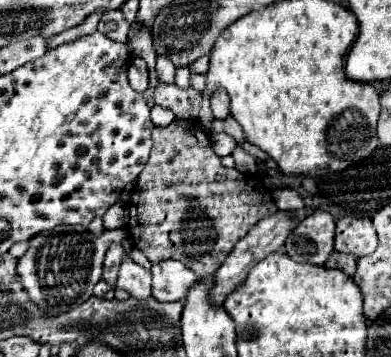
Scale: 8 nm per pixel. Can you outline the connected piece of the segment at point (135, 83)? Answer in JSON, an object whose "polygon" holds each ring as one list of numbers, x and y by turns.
{"polygon":[[140,57,132,59,128,67,128,79,130,79,132,89,136,89,138,93,144,93,148,89,148,67]]}

